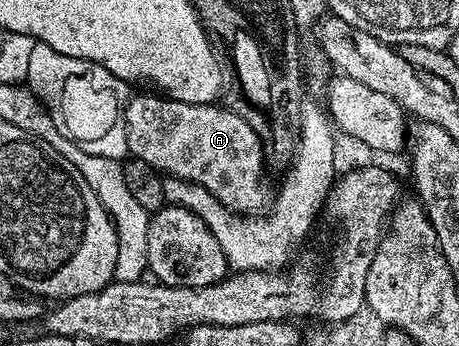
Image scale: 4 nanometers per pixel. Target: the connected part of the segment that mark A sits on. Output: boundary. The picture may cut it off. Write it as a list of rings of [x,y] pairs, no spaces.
[[[162,94],[147,95],[151,96],[134,97],[134,95],[132,95],[122,109],[121,132],[123,130],[123,136],[127,139],[127,144],[125,143],[126,151],[131,151],[130,155],[134,157],[134,159],[140,160],[141,162],[149,162],[149,166],[153,166],[164,177],[175,177],[200,184],[205,190],[209,190],[209,194],[213,194],[213,198],[217,198],[217,202],[221,202],[221,206],[225,206],[230,212],[237,212],[241,216],[258,216],[264,210],[272,207],[273,195],[271,196],[271,184],[267,181],[266,174],[263,173],[263,152],[265,156],[265,144],[255,128],[249,126],[249,122],[245,122],[245,118],[238,116],[232,108],[220,106],[218,103],[190,104],[189,102],[170,99]]]

